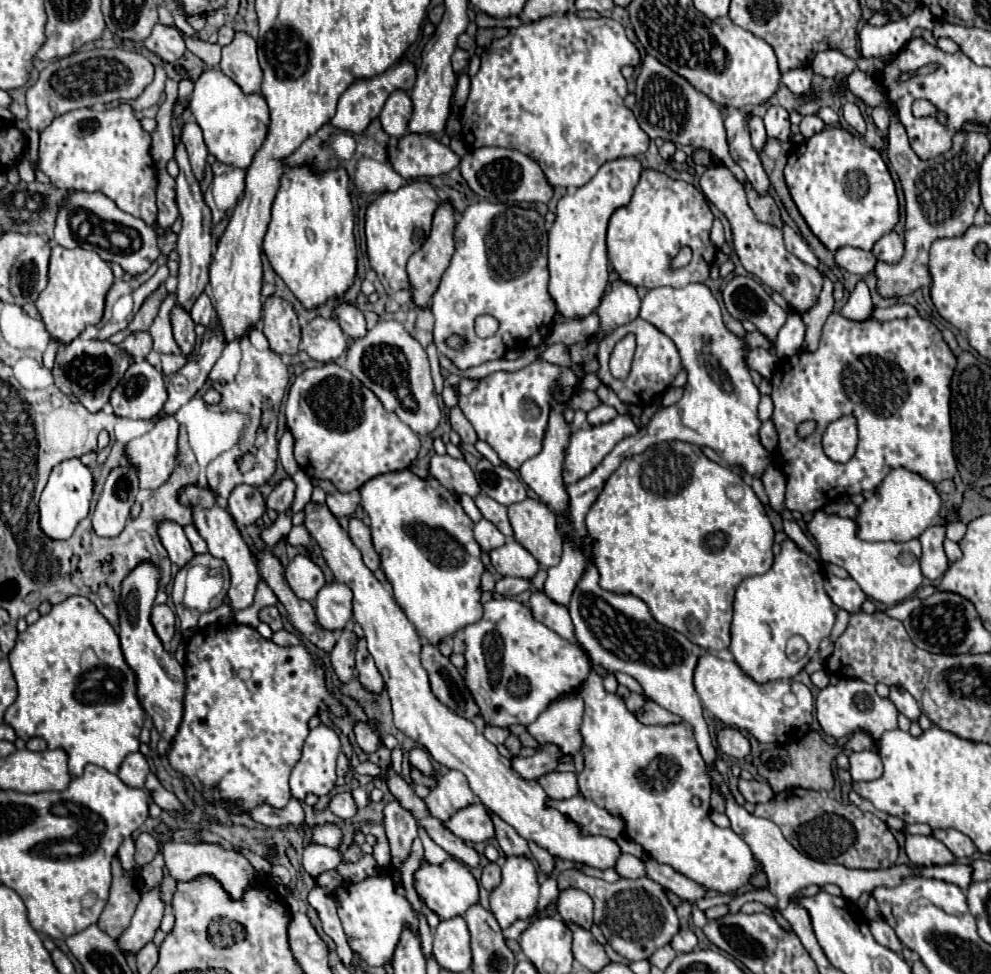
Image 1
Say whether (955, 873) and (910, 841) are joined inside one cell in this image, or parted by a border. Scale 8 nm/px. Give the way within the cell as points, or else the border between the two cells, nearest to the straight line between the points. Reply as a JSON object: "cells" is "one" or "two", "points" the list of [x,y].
{"cells":"two","points":[[917,868],[944,866],[947,864],[952,864],[957,861]]}

